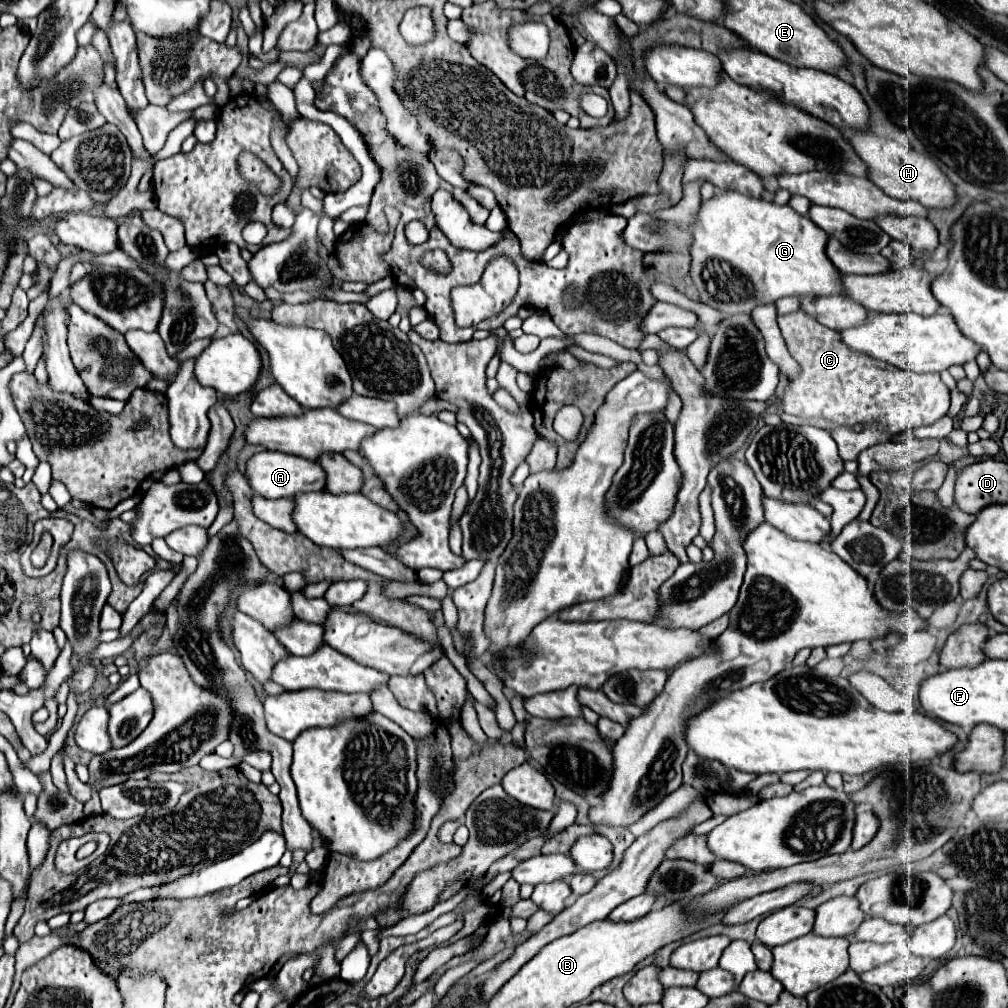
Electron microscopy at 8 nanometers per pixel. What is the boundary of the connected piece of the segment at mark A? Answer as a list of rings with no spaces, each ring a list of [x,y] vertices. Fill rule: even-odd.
[[[271,450],[259,452],[247,462],[247,476],[255,494],[263,498],[293,498],[301,492],[319,492],[325,488],[325,470],[319,462]]]

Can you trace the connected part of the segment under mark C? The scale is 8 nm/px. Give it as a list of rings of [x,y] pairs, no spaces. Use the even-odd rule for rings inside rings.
[[[803,310],[779,316],[779,328],[789,354],[803,370],[797,380],[789,382],[783,410],[803,418],[823,416],[837,422],[841,428],[831,432],[831,436],[839,446],[841,458],[857,460],[865,448],[893,440],[895,434],[905,430],[933,424],[947,414],[949,388],[941,382],[939,374],[899,370],[883,360],[855,352],[841,340],[837,330],[819,324]],[[855,424],[863,424],[863,430],[857,434],[851,432]]]

